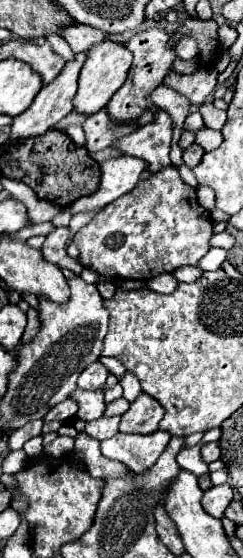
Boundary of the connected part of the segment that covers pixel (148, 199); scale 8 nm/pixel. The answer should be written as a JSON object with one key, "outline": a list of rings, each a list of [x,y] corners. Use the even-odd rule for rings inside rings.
{"outline":[[[167,167],[153,173],[149,179],[141,181],[137,189],[115,199],[105,209],[101,209],[87,225],[83,225],[75,235],[73,243],[79,249],[79,261],[83,267],[97,271],[99,275],[113,279],[143,279],[149,281],[161,273],[173,273],[183,265],[197,265],[201,257],[209,251],[209,239],[213,235],[209,211],[205,211],[197,199],[195,189],[181,181],[177,167]]]}

